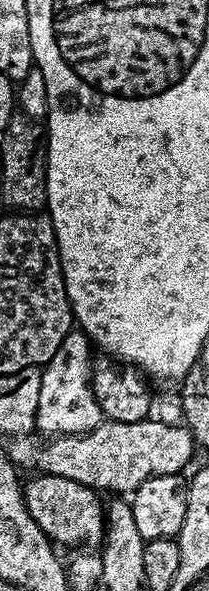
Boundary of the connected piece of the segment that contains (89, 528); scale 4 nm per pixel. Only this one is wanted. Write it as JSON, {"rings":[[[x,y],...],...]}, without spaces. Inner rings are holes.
{"rings":[[[37,473],[29,478],[32,479],[29,482],[27,479],[22,486],[24,503],[30,512],[30,516],[34,516],[34,524],[38,524],[38,528],[42,528],[42,532],[46,537],[52,539],[53,543],[56,544],[65,542],[68,546],[76,546],[72,548],[96,548],[103,543],[106,529],[106,506],[103,501],[100,503],[101,495],[97,491],[91,490],[85,484],[78,484],[74,480],[68,480],[64,476]]]}

